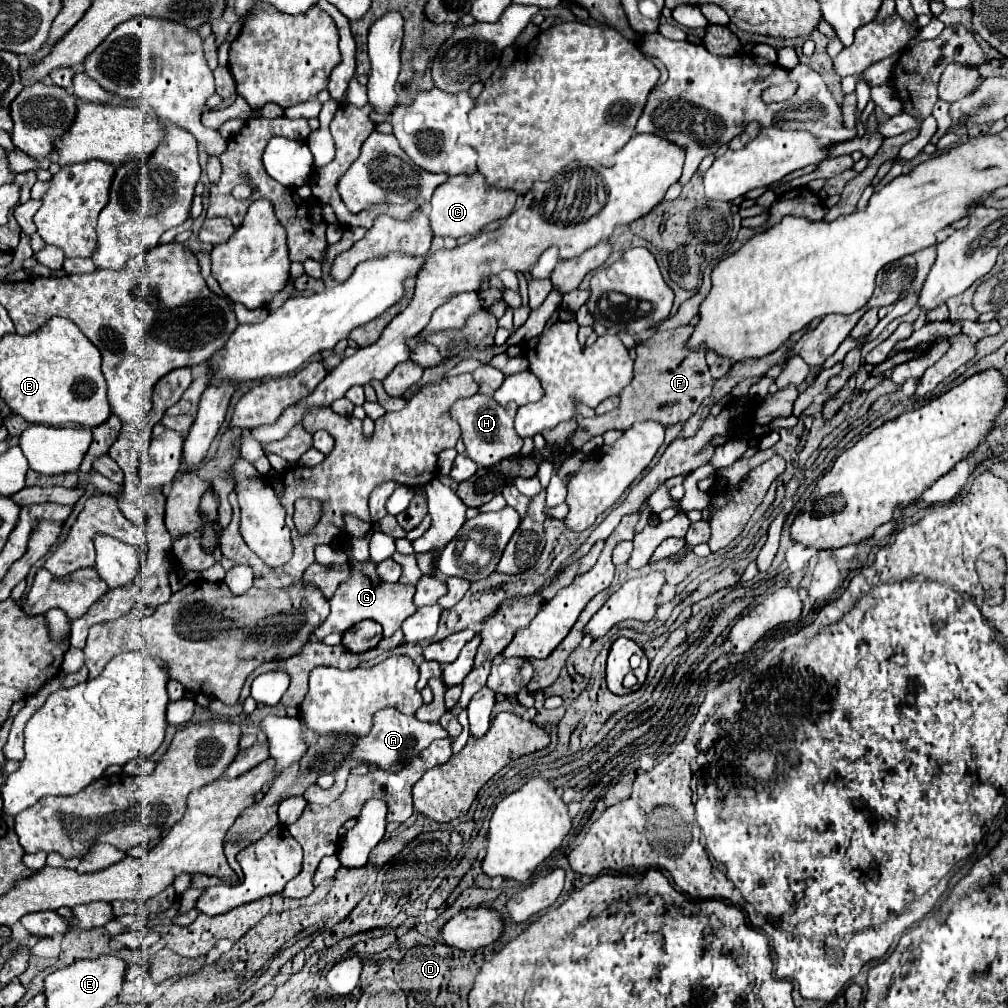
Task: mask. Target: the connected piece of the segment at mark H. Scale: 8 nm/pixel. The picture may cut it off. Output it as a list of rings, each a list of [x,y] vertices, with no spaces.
[[[480,392],[470,398],[456,400],[450,410],[450,418],[458,422],[462,428],[462,442],[466,446],[466,456],[472,458],[478,466],[488,468],[508,456],[518,454],[522,450],[522,436],[518,436],[514,430],[516,410],[518,406],[514,402],[502,406],[492,396],[484,396]]]

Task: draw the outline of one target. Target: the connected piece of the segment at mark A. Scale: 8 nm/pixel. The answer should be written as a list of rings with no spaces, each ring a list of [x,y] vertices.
[[[384,708],[376,714],[370,734],[358,738],[356,748],[352,750],[352,758],[358,758],[360,762],[364,762],[372,768],[398,772],[400,768],[404,768],[404,764],[410,764],[416,756],[420,756],[420,752],[424,748],[428,748],[434,740],[446,738],[446,734],[448,732],[444,732],[444,728],[440,728],[440,724],[420,722],[418,718],[404,716],[404,714],[396,712],[394,708]]]

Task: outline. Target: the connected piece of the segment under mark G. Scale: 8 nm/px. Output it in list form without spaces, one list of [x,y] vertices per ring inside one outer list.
[[[350,560],[350,566],[352,566],[352,578],[348,582],[344,582],[334,598],[330,600],[330,616],[326,618],[326,622],[322,626],[316,628],[314,632],[314,638],[318,640],[324,640],[328,634],[332,632],[346,632],[348,628],[352,628],[354,624],[358,624],[360,620],[376,620],[382,624],[384,628],[384,636],[392,636],[400,624],[412,616],[418,608],[414,606],[412,598],[414,598],[414,588],[404,588],[404,584],[388,584],[388,582],[382,582],[380,576],[376,574],[376,564],[374,562],[368,562],[368,564],[352,564]]]

